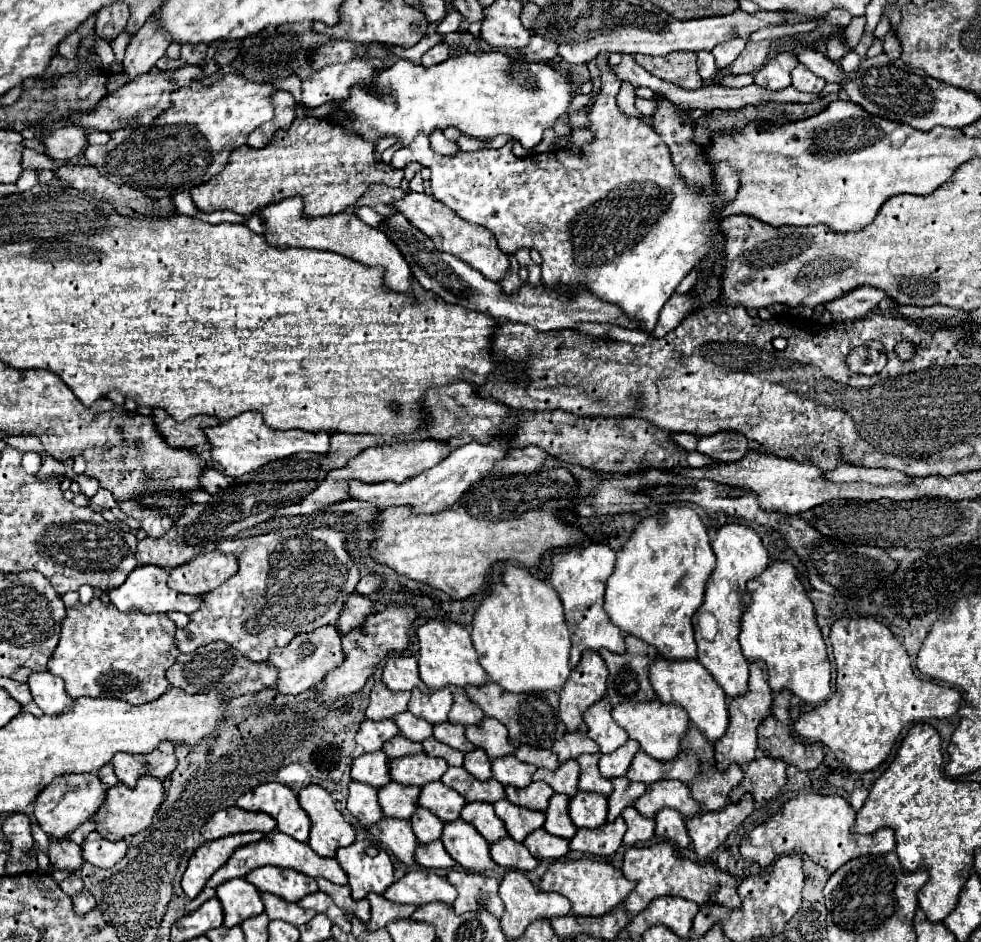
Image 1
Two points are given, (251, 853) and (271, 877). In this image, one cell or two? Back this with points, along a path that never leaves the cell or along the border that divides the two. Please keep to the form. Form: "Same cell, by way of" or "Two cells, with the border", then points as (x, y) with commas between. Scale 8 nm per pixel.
Two cells, with the border (245, 877), (248, 872), (256, 868), (270, 865), (280, 868), (293, 868), (298, 872), (302, 872), (302, 874), (306, 874), (306, 876), (316, 879)

